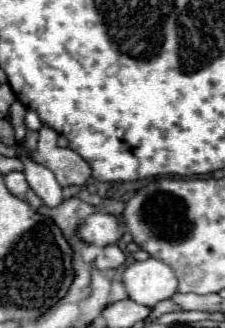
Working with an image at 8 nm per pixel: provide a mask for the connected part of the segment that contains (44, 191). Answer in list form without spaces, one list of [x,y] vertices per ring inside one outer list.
[[[24,152],[20,156],[20,160],[24,162],[24,174],[26,174],[26,180],[30,184],[30,188],[36,192],[36,196],[44,202],[44,206],[48,208],[56,208],[60,202],[62,202],[62,188],[60,184],[56,182],[54,174],[42,166],[42,164],[36,164],[28,158],[28,152]]]

